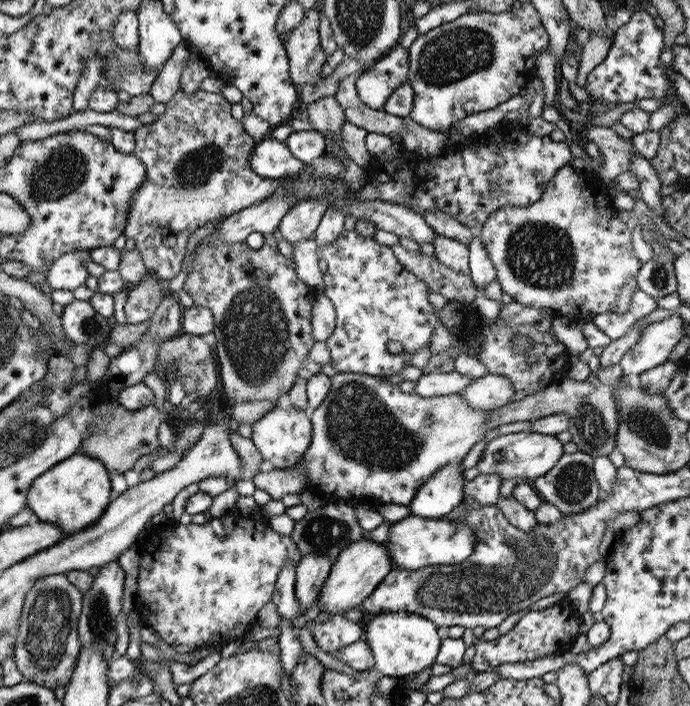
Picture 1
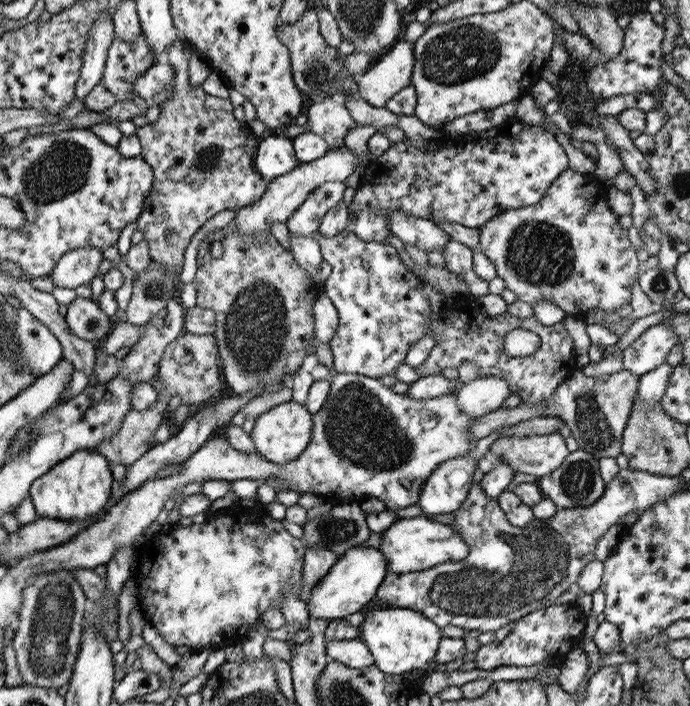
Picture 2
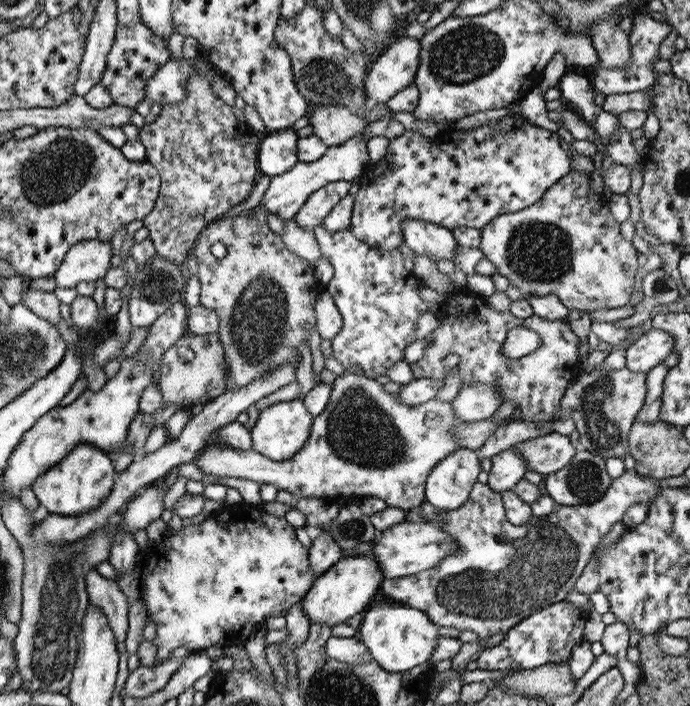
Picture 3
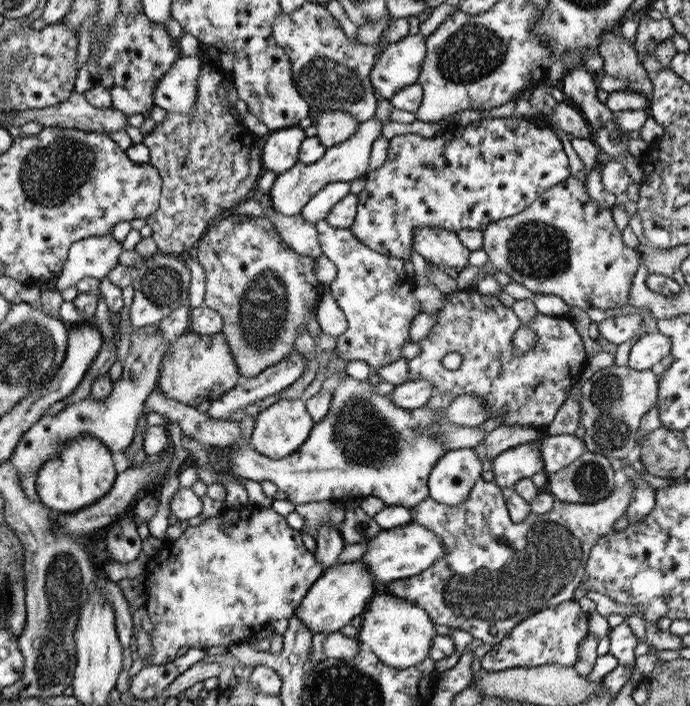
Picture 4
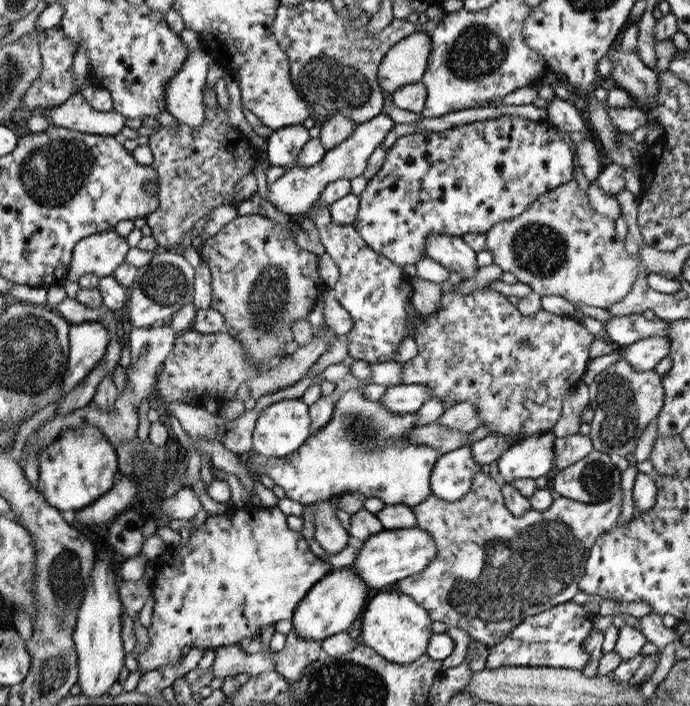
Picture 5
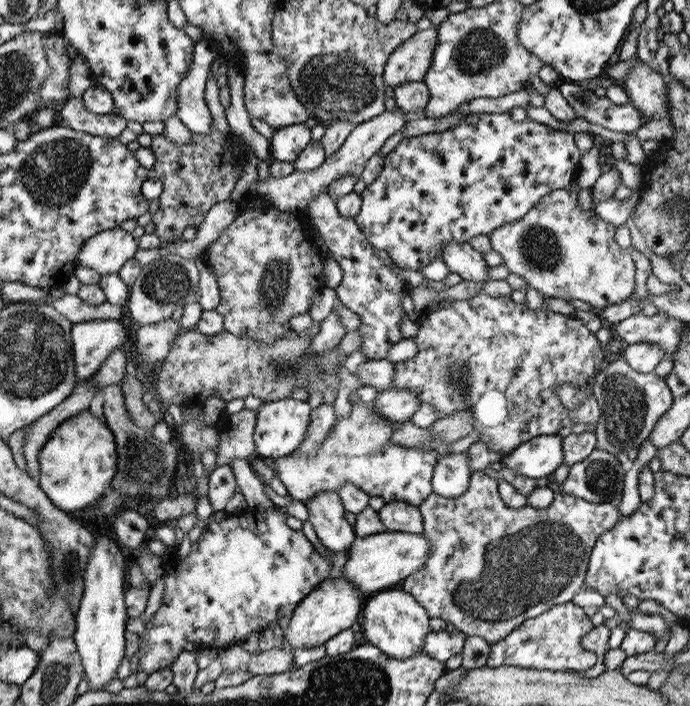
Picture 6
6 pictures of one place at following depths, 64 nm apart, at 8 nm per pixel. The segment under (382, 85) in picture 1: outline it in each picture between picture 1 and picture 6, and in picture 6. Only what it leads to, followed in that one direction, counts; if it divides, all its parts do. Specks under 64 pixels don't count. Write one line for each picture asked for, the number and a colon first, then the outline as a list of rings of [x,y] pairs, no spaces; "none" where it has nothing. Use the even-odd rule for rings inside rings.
2: [[[397,40],[387,52],[371,62],[361,78],[357,78],[357,92],[367,104],[375,108],[385,108],[391,96],[411,84],[411,72],[413,42]]]
3: [[[401,36],[379,50],[363,82],[363,90],[371,104],[385,104],[391,96],[413,84],[419,66],[419,48],[419,40]]]
4: [[[405,36],[399,42],[389,44],[369,72],[375,96],[389,100],[401,88],[415,84],[421,72],[423,58],[423,36]]]
5: [[[413,32],[399,40],[381,60],[377,70],[377,84],[383,92],[393,94],[405,84],[415,84],[423,78],[427,58],[431,50],[431,38],[423,32]]]
6: [[[437,28],[415,32],[397,50],[393,50],[383,66],[383,84],[397,88],[405,82],[421,82],[429,72],[433,50],[437,44]]]

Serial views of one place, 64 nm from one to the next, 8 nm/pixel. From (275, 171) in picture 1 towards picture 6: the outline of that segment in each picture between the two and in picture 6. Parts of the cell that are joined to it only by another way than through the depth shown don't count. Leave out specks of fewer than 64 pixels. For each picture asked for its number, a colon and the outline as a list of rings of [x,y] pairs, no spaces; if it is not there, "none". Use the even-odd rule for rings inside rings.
2: [[[265,136],[259,140],[255,158],[253,158],[253,170],[265,180],[271,182],[293,168],[297,168],[297,158],[291,146],[291,138],[283,136]]]
3: [[[283,130],[277,134],[265,134],[259,144],[257,170],[261,176],[275,178],[285,174],[297,164],[297,140],[295,130]]]
4: [[[299,126],[269,132],[261,140],[261,166],[263,172],[283,174],[299,162],[299,146],[307,138]]]
5: [[[289,126],[275,130],[269,138],[265,138],[265,166],[285,166],[291,168],[303,148],[303,144],[309,140],[307,130],[301,126]]]
6: [[[293,124],[293,126],[285,126],[281,130],[275,130],[269,140],[269,148],[271,148],[269,160],[293,164],[295,158],[303,152],[303,148],[313,142],[309,130],[311,128],[307,128],[305,124]]]

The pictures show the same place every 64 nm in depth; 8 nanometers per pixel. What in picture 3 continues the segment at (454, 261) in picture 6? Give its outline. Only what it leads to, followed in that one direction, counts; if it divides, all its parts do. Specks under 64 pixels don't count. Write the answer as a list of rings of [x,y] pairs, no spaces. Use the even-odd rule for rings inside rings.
[[[403,220],[401,238],[413,254],[421,254],[431,260],[455,260],[457,242],[447,228],[439,228],[423,220]]]

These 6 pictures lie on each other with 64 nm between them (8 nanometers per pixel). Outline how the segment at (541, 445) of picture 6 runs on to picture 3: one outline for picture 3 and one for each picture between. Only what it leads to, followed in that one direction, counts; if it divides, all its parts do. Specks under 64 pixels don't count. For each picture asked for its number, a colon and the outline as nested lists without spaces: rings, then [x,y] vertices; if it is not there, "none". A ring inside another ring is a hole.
3: [[[515,450],[499,452],[491,458],[491,470],[487,476],[487,486],[493,492],[501,494],[505,490],[511,490],[527,470],[529,470],[527,460],[521,458],[519,452],[515,452]]]
4: [[[543,436],[537,438],[537,440],[529,440],[529,444],[515,446],[515,448],[511,448],[511,450],[505,450],[505,452],[501,452],[499,456],[495,456],[491,470],[493,470],[493,482],[495,482],[499,488],[513,488],[515,482],[519,482],[519,480],[523,480],[523,478],[531,478],[531,476],[537,474],[537,472],[543,472],[543,460],[541,460],[541,454],[539,454],[539,450],[537,450],[537,442],[539,442],[539,440],[543,440]]]
5: [[[549,432],[543,436],[521,438],[521,442],[509,446],[495,462],[503,482],[509,484],[513,478],[535,480],[553,470],[553,440],[555,436]]]

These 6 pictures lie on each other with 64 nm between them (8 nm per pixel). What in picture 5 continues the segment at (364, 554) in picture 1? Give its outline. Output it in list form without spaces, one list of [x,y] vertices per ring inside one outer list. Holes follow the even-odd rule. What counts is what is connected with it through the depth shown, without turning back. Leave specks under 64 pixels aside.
[[[349,566],[339,570],[331,568],[331,572],[325,574],[321,580],[317,580],[317,584],[313,584],[313,588],[297,604],[291,618],[293,622],[291,632],[297,632],[299,638],[313,640],[313,642],[323,642],[329,636],[345,632],[353,624],[353,620],[365,610],[371,594],[373,592],[365,584],[365,580],[361,580],[361,576],[353,572]]]

